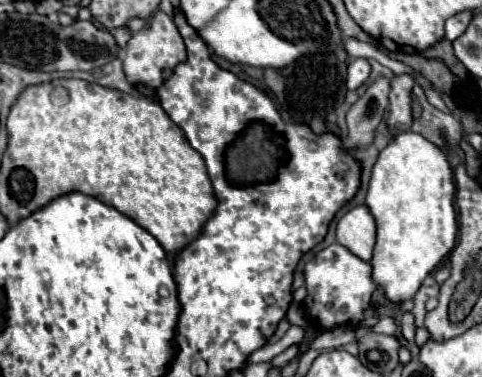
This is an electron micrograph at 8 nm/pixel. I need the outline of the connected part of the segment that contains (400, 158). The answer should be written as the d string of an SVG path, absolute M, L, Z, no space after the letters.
M406 129L398 133L388 147L384 147L378 155L378 161L372 169L366 205L370 207L370 213L376 219L376 247L374 257L370 261L372 265L372 279L376 285L382 285L386 289L386 297L390 301L402 303L406 299L412 299L418 287L422 285L424 277L442 261L456 245L458 235L458 221L456 221L456 209L454 209L454 171L450 167L450 161L446 153L422 137L420 133L414 133L412 129Z

